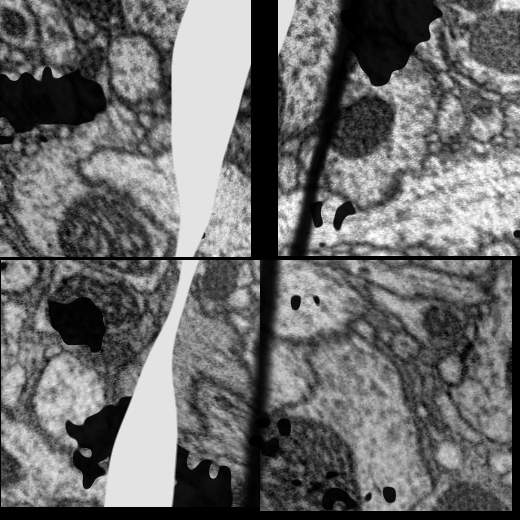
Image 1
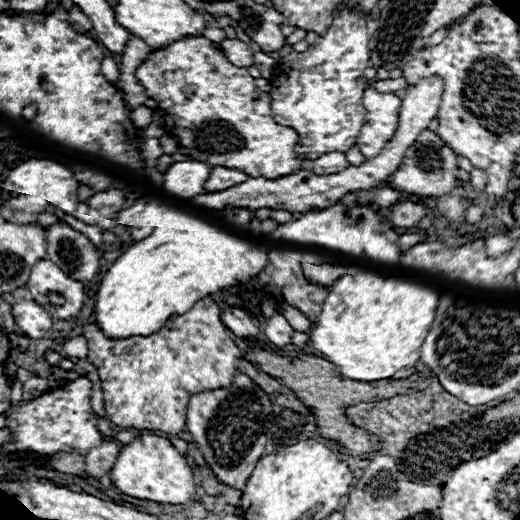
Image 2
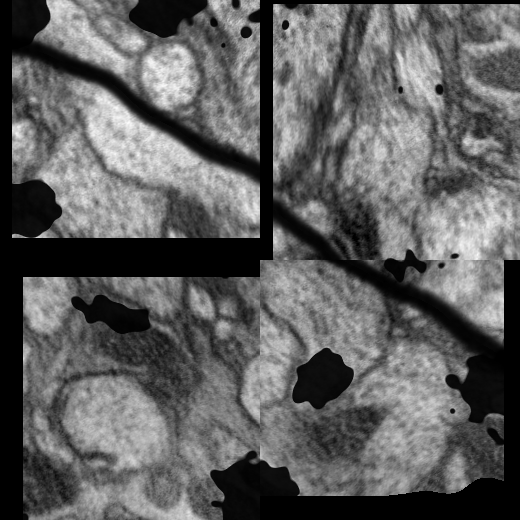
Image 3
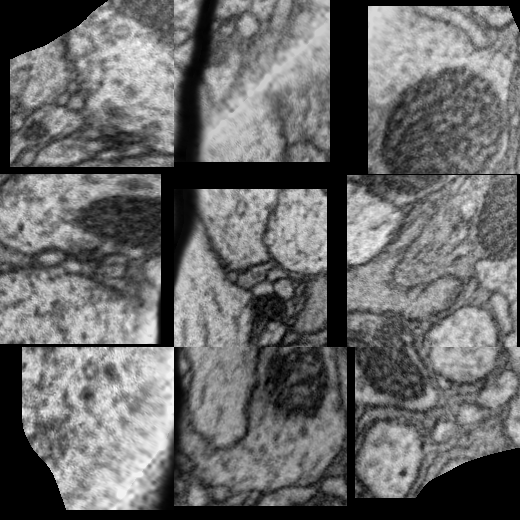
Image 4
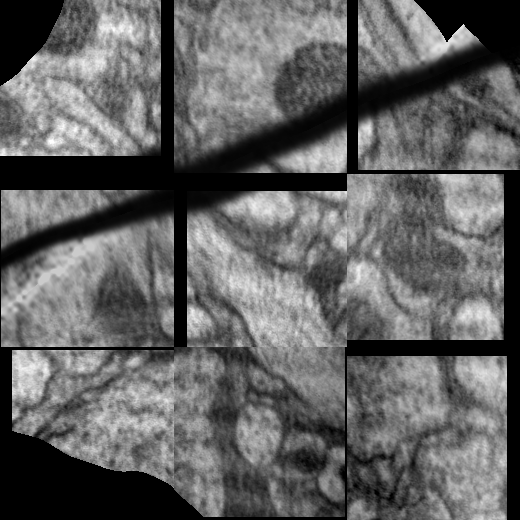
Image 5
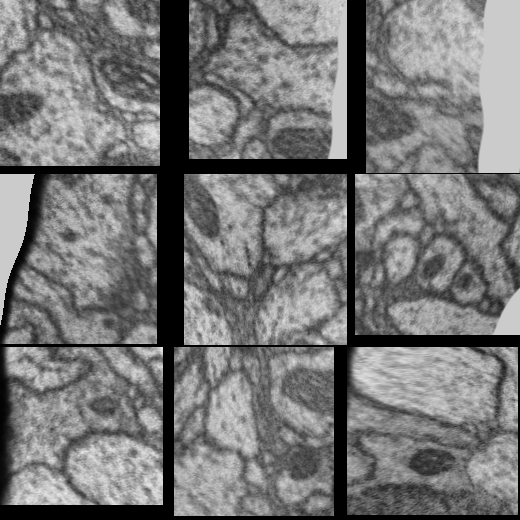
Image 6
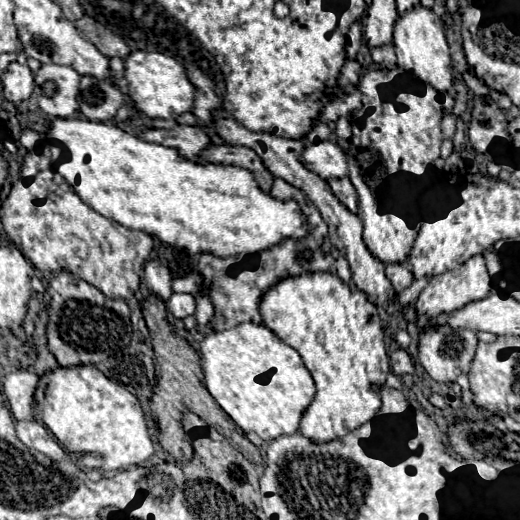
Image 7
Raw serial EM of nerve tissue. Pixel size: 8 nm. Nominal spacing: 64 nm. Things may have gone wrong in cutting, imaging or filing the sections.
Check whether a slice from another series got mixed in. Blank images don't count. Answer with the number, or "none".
none

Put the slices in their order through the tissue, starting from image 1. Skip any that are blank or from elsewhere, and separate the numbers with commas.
1, 4, 5, 2, 7, 3, 6

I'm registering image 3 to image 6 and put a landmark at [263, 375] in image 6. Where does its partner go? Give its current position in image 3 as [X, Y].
[459, 56]

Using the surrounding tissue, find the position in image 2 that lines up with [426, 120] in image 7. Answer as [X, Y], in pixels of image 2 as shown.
[219, 66]

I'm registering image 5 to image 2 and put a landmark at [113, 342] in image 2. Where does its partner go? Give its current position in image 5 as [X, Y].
[372, 423]

